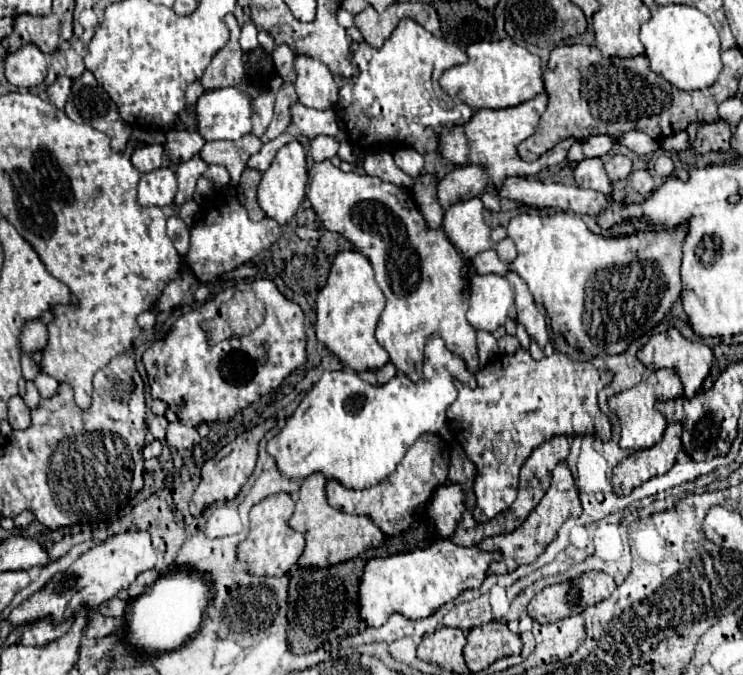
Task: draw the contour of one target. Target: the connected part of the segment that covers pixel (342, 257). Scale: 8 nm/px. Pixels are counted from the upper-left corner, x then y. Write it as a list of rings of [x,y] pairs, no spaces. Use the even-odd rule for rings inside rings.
[[[342,251],[336,255],[328,281],[316,299],[316,337],[340,359],[342,365],[360,371],[376,371],[388,363],[388,353],[378,345],[374,331],[384,311],[384,293],[380,291],[370,261],[358,251]]]

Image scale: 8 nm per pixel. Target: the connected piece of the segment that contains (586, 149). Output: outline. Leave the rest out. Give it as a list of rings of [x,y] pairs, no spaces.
[[[590,137],[588,141],[582,143],[583,152],[586,157],[602,157],[612,149],[614,139],[610,137]]]

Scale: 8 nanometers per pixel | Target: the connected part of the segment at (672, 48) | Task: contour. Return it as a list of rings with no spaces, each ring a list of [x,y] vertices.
[[[688,5],[658,7],[652,13],[652,17],[642,25],[640,41],[646,49],[650,69],[682,91],[710,87],[722,69],[718,33],[710,19],[696,7]]]

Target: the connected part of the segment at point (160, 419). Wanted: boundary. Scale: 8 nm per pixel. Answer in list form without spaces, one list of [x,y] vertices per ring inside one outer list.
[[[152,415],[152,417],[148,419],[148,429],[150,429],[150,433],[152,433],[158,441],[162,441],[162,443],[166,443],[166,427],[168,427],[168,421],[166,421],[164,415]]]

